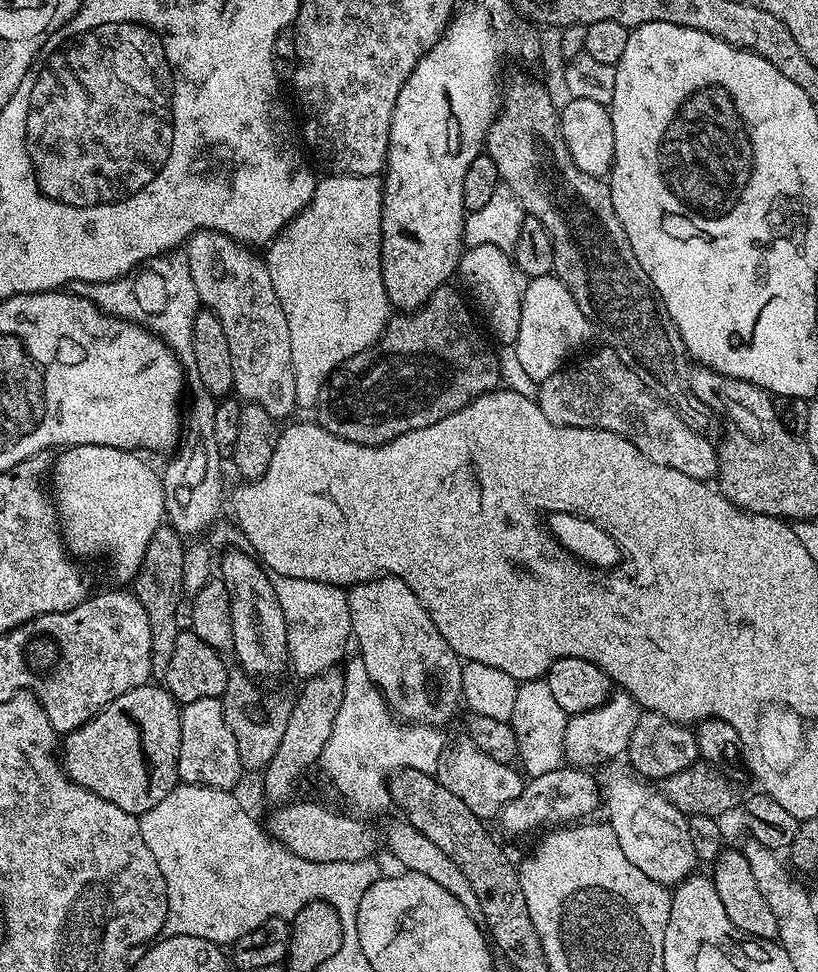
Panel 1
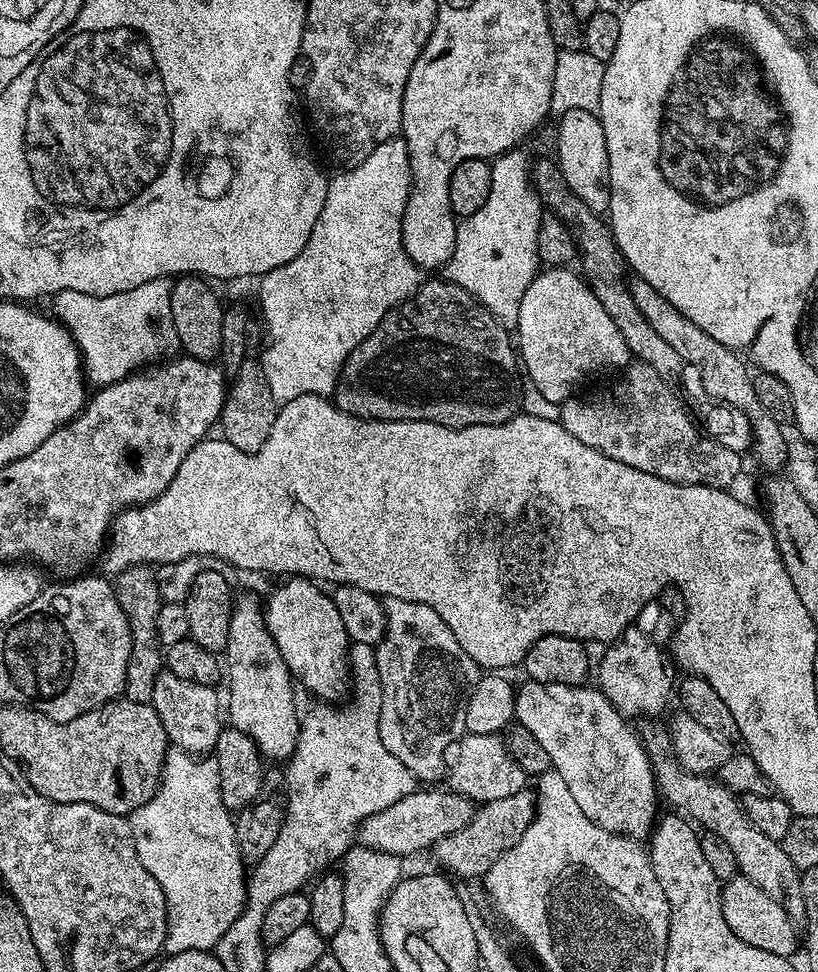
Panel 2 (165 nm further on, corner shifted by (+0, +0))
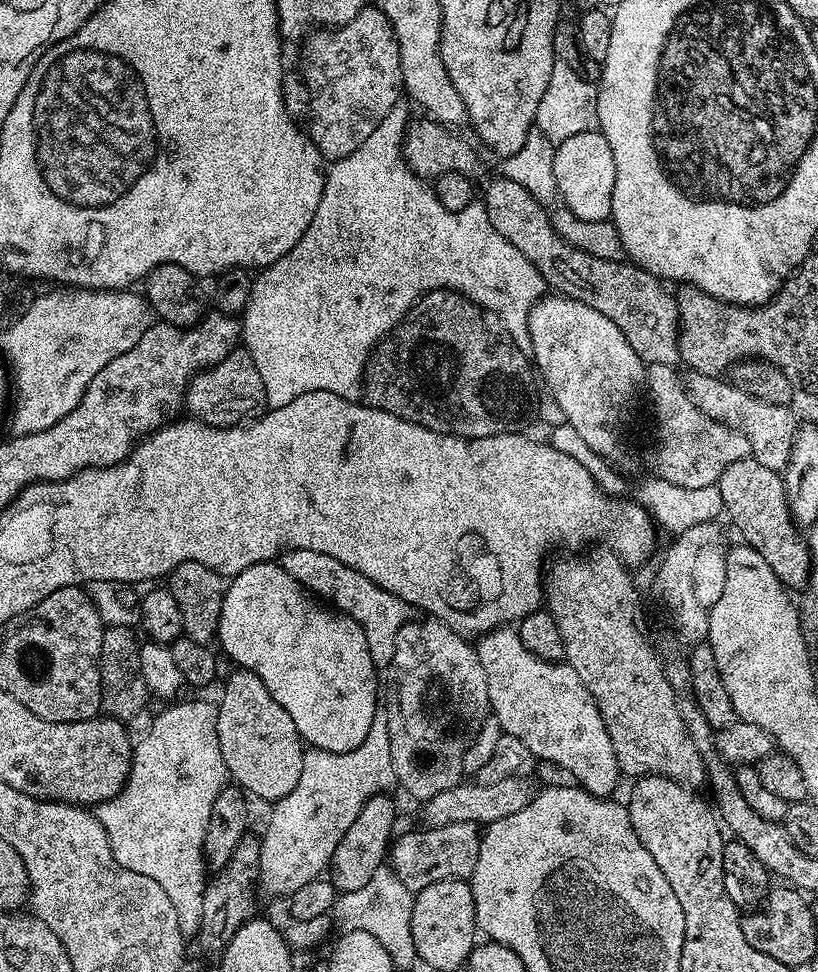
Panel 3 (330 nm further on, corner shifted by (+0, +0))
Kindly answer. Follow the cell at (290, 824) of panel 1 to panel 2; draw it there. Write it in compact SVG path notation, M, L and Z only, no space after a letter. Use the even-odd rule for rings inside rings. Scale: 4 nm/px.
M417 790L394 802L394 806L386 806L386 810L378 810L358 826L358 844L361 848L382 850L386 854L394 854L401 858L412 856L423 848L431 849L442 838L462 830L472 820L474 805L472 801L451 790Z

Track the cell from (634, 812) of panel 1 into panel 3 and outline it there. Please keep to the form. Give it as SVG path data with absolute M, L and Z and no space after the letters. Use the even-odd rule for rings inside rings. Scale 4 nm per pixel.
M505 626L486 632L475 641L474 647L486 674L488 702L491 715L500 723L501 733L513 736L532 751L537 761L549 760L566 766L574 774L577 785L592 796L608 798L613 795L616 783L622 780L618 758L614 754L614 742L606 730L606 722L590 694L590 690L578 678L578 674L569 664L561 662L551 664L526 650L522 638L515 627Z

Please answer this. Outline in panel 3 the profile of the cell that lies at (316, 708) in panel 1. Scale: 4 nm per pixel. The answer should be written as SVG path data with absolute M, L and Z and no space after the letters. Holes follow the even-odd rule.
M246 834L234 846L230 860L204 885L202 898L202 922L197 930L194 943L204 952L219 954L234 938L234 934L247 920L253 919L256 908L256 892L260 883L260 841L259 835Z

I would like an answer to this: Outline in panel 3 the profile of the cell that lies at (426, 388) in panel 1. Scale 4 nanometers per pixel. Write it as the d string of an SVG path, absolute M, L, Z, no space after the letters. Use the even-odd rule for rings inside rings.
M428 292L368 355L362 400L369 408L394 414L444 436L486 438L517 431L531 414L532 376L534 380L529 357L518 350L497 312L475 304L463 292Z

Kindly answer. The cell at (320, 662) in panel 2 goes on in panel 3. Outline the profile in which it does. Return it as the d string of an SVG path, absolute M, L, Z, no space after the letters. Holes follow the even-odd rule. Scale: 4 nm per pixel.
M279 563L255 564L231 577L224 590L216 634L221 648L219 651L224 651L236 663L237 669L262 678L274 702L278 702L278 706L290 714L305 745L327 752L349 752L366 742L366 734L370 734L374 714L378 711L378 670L370 658L366 634L362 634L362 626L358 626L354 618L321 602L297 580L290 578Z

